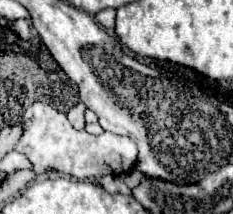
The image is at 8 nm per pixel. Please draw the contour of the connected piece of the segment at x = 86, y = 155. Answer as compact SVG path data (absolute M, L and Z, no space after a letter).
M34 102L30 108L26 108L22 124L24 124L24 134L16 150L24 152L30 158L36 174L42 174L48 168L52 168L56 172L70 174L74 178L96 180L98 176L104 176L104 174L122 174L134 168L134 162L136 162L134 140L130 140L128 136L112 134L112 132L104 132L100 136L88 134L86 130L78 132L72 128L66 114L58 112L48 104Z

